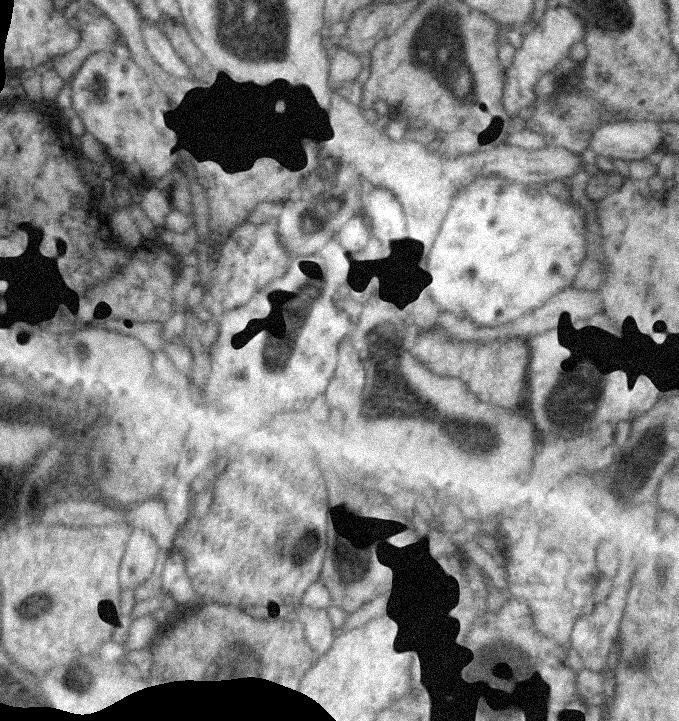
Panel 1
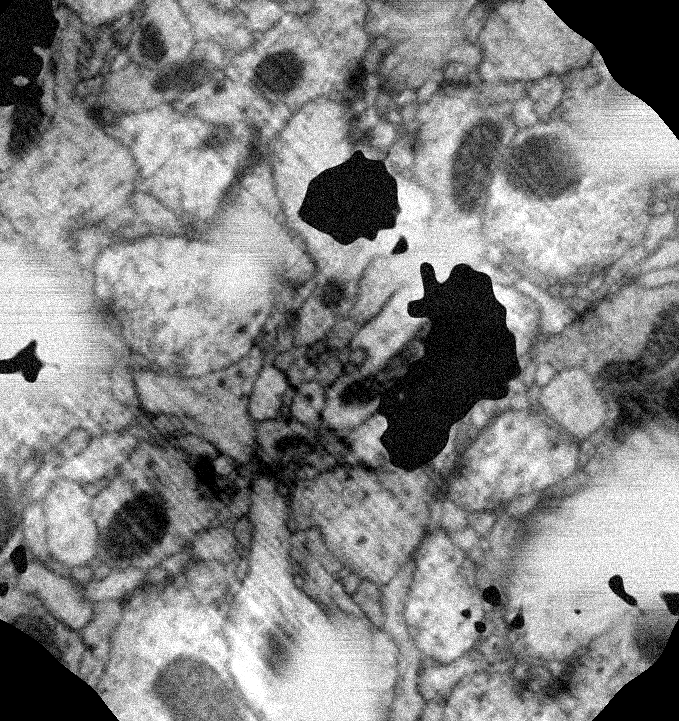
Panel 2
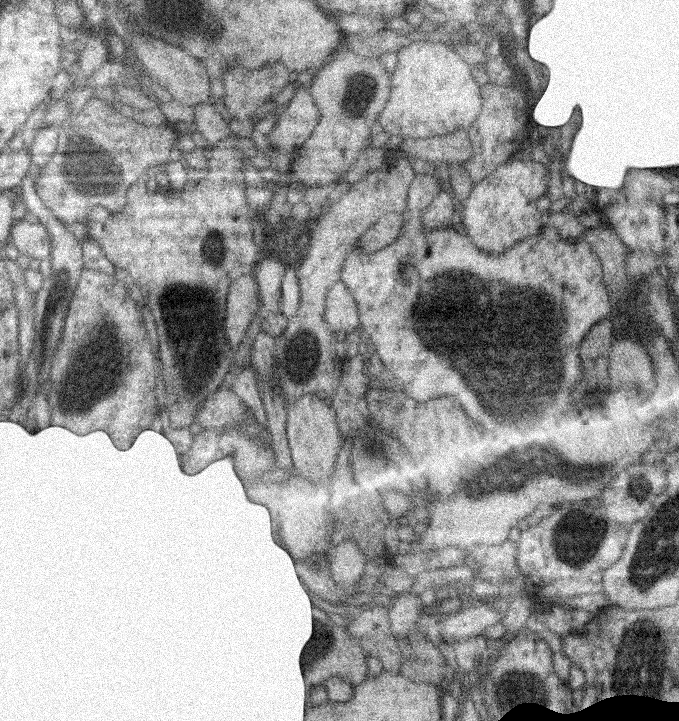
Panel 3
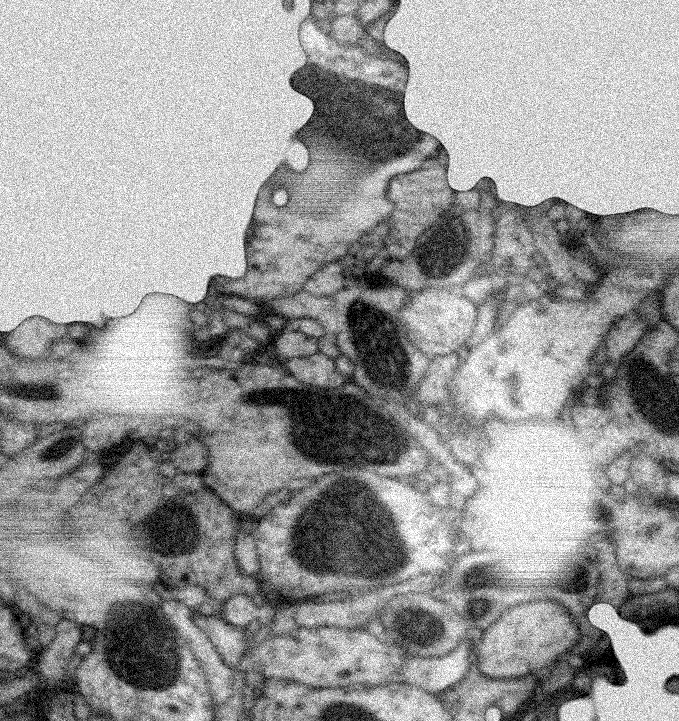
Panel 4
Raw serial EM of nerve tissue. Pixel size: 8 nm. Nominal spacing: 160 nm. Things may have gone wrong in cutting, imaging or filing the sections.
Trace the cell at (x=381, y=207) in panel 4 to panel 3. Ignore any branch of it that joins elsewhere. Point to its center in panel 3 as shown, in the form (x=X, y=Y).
(x=423, y=301)

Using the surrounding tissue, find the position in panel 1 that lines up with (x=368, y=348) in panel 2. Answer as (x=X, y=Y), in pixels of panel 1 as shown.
(x=335, y=317)

